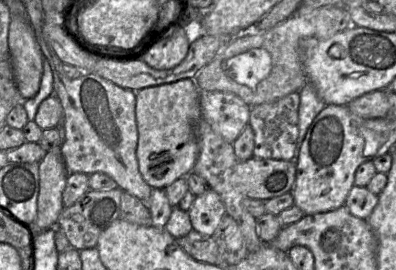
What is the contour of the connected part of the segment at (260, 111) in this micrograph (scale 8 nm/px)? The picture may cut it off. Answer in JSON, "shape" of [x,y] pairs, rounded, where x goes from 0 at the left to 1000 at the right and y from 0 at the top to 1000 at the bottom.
{"shape":[[[737,341],[694,378],[634,396],[629,467],[641,489],[639,581],[720,596],[747,593],[755,507],[755,393],[758,348]]]}

